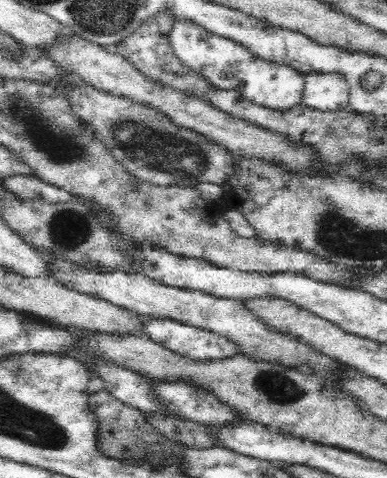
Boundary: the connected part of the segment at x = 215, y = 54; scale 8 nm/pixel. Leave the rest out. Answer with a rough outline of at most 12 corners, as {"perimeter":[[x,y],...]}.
{"perimeter":[[190,20],[175,56],[262,108],[300,104],[304,75]]}

